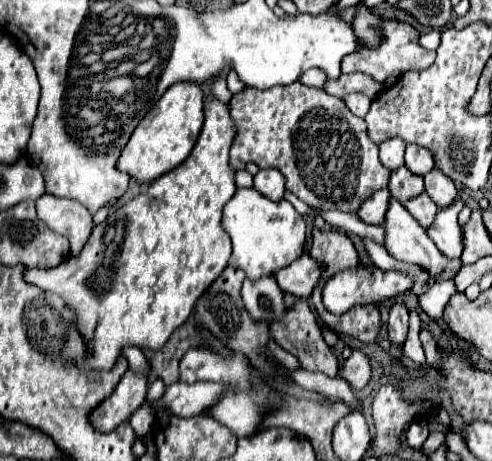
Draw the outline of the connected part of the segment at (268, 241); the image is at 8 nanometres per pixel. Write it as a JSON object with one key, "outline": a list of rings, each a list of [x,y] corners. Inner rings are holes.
{"outline":[[[241,187],[235,191],[233,199],[223,209],[221,225],[233,243],[229,267],[243,269],[249,279],[273,275],[303,255],[305,219],[295,213],[293,205],[289,205],[285,199],[271,201],[255,187]]]}

